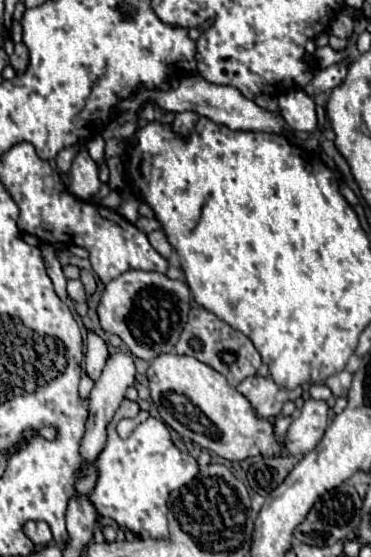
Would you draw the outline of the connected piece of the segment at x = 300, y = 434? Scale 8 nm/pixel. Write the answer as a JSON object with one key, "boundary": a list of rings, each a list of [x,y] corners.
{"boundary":[[[309,399],[301,413],[291,421],[285,433],[285,451],[289,455],[305,455],[315,449],[327,429],[327,403]]]}

